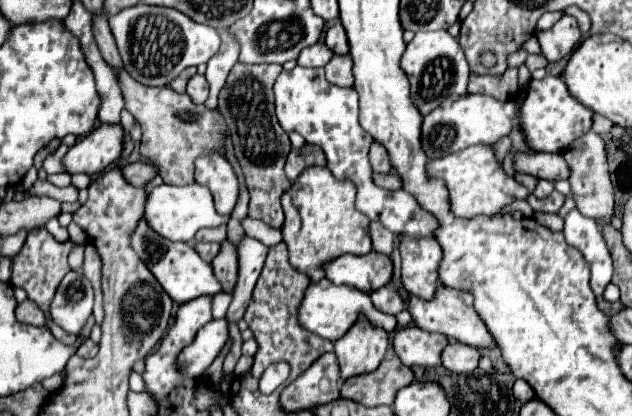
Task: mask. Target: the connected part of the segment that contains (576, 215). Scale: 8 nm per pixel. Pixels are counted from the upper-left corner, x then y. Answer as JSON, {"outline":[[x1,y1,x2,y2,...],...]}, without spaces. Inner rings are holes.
{"outline":[[573,208,565,218,563,234,565,240,583,254,585,264,591,268,591,288,595,296,601,296,605,286,611,282,613,266,597,222,593,218,581,216,581,212]]}

